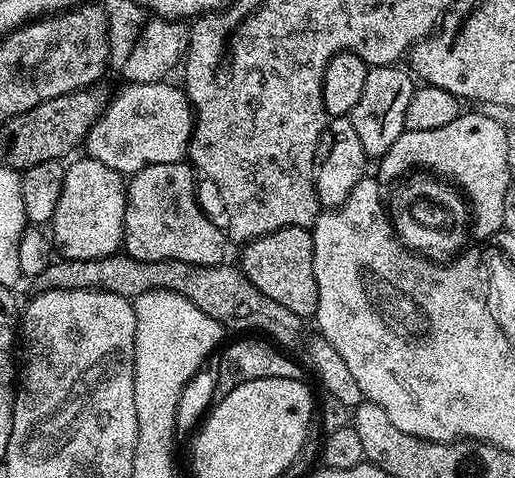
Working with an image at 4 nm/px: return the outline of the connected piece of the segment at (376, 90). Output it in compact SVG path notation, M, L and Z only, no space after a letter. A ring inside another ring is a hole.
M402 65L370 67L368 77L364 77L364 93L360 93L360 101L356 101L348 118L352 121L352 129L360 136L364 153L371 160L381 159L388 149L392 149L392 141L406 130L404 113L408 113L408 101L412 101L415 86L415 76Z

